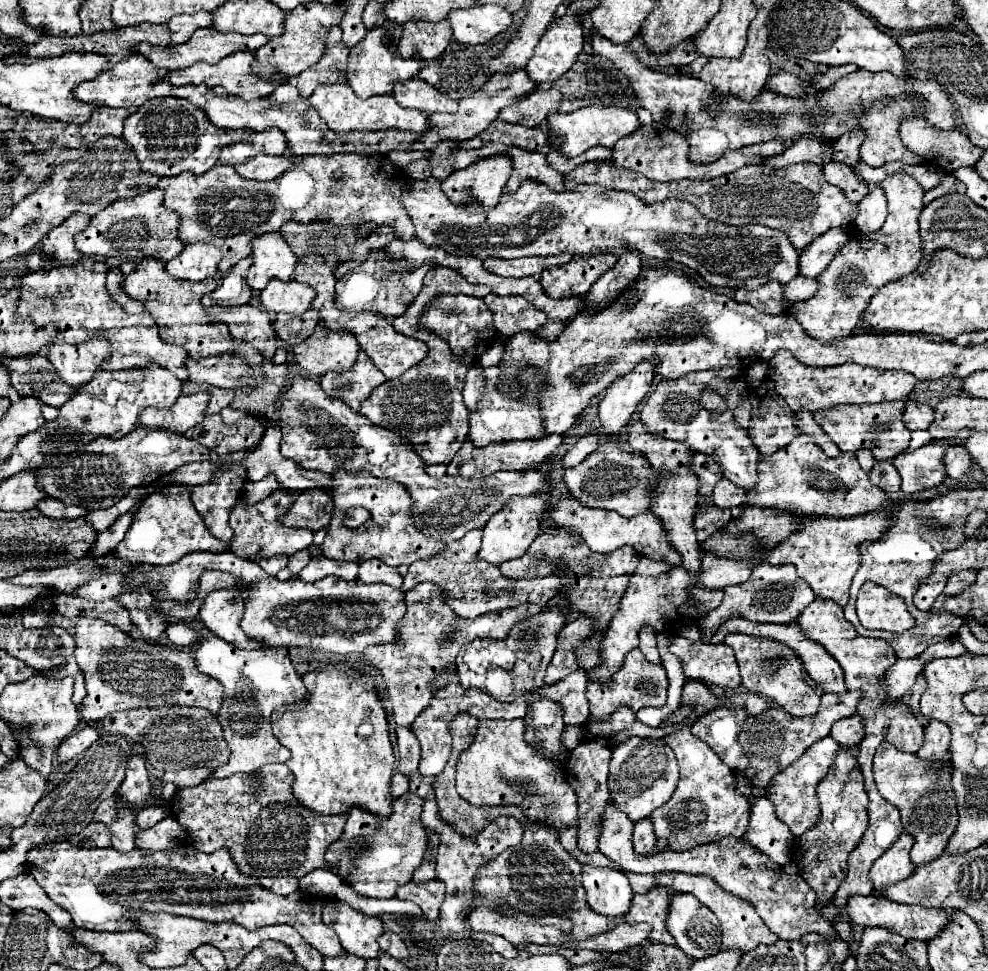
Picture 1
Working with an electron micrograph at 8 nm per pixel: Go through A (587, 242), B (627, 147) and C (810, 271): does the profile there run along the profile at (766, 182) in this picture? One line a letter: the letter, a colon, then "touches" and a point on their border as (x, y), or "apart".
A: touches (691, 204)
B: touches (641, 174)
C: touches (820, 234)

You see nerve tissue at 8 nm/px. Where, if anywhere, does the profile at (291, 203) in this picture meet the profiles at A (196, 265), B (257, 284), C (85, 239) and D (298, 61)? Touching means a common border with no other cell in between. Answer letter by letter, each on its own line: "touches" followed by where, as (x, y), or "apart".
A: touches (210, 243)
B: touches (259, 237)
C: touches (173, 210)
D: apart

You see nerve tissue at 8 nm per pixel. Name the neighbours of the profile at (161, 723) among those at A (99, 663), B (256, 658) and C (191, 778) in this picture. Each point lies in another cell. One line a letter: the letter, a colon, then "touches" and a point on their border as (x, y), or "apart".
A: touches (133, 707)
B: touches (225, 742)
C: touches (191, 767)

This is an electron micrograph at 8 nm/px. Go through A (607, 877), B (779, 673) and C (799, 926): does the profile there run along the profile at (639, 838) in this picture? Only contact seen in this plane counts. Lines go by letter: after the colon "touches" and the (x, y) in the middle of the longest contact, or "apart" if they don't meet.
A: apart
B: apart
C: touches (632, 846)

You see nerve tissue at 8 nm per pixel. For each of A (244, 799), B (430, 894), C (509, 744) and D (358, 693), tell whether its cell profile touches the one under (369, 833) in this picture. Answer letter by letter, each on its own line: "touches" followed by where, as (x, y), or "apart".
A: touches (334, 842)
B: touches (401, 885)
C: apart
D: touches (374, 814)

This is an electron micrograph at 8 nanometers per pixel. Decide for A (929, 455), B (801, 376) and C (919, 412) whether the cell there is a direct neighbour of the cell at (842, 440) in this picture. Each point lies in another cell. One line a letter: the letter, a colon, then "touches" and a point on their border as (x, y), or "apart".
A: touches (898, 454)
B: touches (861, 404)
C: touches (903, 414)

